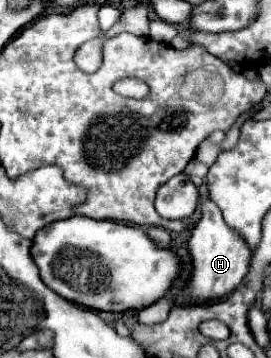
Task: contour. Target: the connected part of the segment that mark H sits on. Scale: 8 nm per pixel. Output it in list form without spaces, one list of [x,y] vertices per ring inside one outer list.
[[[205,197],[201,203],[201,219],[193,227],[193,235],[189,239],[189,251],[193,257],[193,275],[187,281],[185,291],[191,303],[207,303],[223,299],[245,281],[251,249],[237,231],[231,231],[231,227],[227,227],[219,207],[209,197]]]

